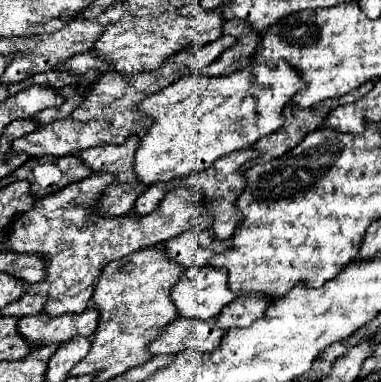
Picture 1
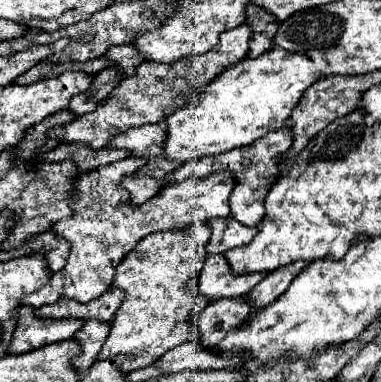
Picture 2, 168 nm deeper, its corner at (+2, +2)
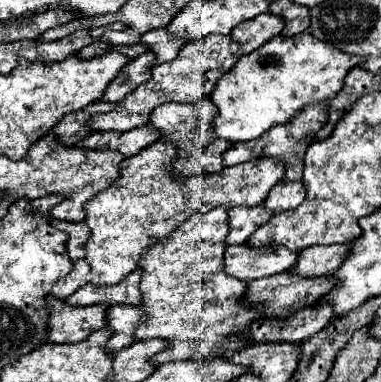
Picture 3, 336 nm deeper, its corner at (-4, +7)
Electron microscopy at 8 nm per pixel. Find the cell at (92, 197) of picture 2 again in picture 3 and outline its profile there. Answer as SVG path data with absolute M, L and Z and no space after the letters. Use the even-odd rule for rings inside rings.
M156 141L154 145L142 149L138 155L122 161L120 179L86 203L86 223L92 229L92 237L86 243L86 261L92 267L90 283L120 283L138 267L138 261L146 255L148 247L160 239L166 239L182 221L194 213L206 213L218 205L228 209L238 205L260 205L274 183L282 179L282 173L286 173L282 161L262 157L234 167L224 167L222 173L178 177L172 169L174 157L174 145L168 141Z

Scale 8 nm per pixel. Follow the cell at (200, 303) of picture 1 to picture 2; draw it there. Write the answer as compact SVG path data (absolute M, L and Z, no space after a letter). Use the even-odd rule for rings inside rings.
M208 256L204 262L204 270L196 274L186 284L186 288L206 296L210 302L216 302L220 298L246 296L262 278L264 274L234 276L224 256Z

